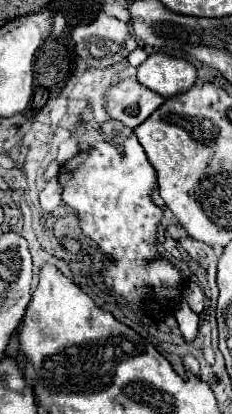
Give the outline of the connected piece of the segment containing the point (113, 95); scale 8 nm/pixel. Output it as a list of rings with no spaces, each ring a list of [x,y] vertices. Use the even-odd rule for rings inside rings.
[[[135,77],[111,85],[105,93],[107,113],[129,129],[141,125],[163,101],[159,93],[143,87]]]

